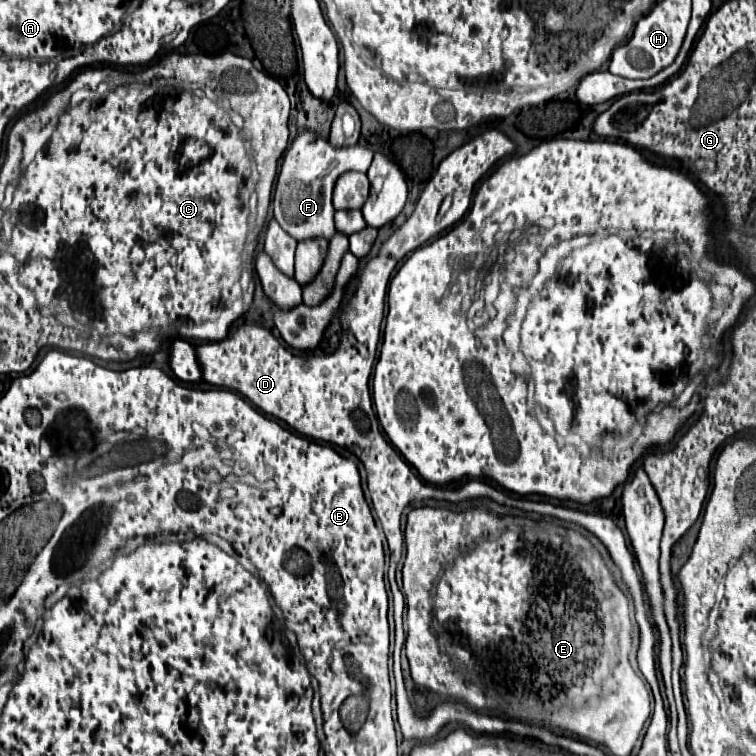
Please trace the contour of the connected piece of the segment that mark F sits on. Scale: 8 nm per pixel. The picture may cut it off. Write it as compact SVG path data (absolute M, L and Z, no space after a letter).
M299 130L297 138L291 142L283 156L281 172L277 176L273 212L279 226L297 242L311 238L331 240L331 236L337 232L333 224L335 208L331 204L335 182L343 172L367 172L371 160L373 152L369 148L363 148L359 144L351 148L333 148L319 134L311 130Z

